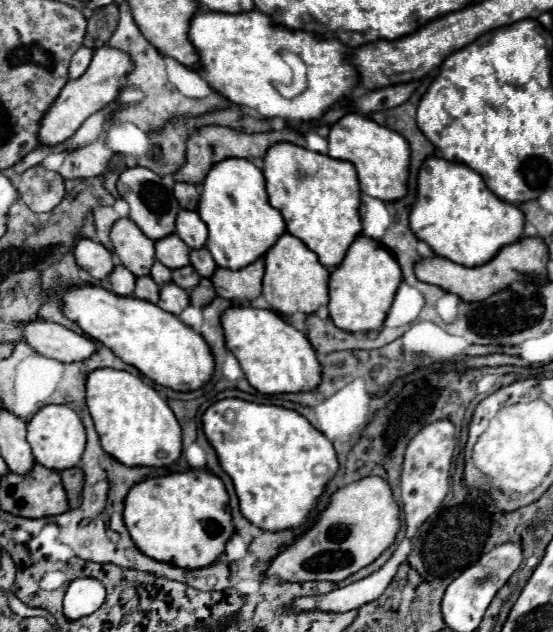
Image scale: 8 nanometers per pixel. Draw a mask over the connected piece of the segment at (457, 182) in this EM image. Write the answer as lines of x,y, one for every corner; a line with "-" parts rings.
428,156
418,172
418,198
410,208
410,230
416,238
428,242
434,254
444,256
456,264
480,266
486,264
504,244
512,244
524,236
524,214
516,204
500,200
488,186
482,176
460,162
448,162
438,156

